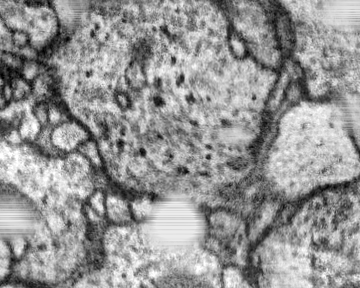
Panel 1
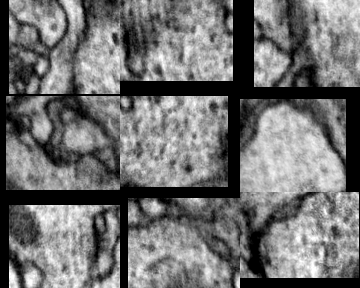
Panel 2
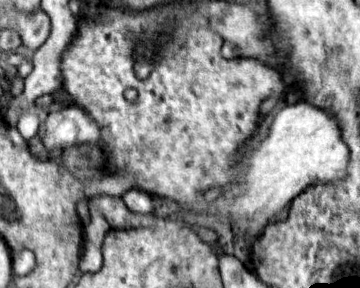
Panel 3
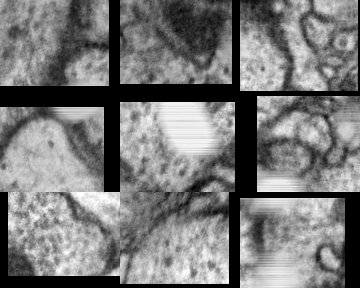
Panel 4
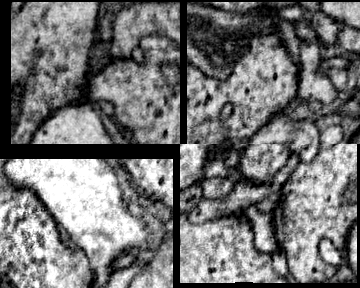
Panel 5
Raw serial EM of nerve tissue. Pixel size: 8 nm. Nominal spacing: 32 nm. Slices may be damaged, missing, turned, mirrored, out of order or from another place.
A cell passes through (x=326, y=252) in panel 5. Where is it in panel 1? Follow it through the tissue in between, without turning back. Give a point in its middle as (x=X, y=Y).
(x=16, y=243)

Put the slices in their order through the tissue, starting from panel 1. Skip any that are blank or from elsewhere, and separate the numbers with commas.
1, 2, 3, 4, 5

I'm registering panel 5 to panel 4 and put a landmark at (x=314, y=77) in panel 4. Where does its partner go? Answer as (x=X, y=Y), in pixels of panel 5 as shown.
(x=325, y=83)

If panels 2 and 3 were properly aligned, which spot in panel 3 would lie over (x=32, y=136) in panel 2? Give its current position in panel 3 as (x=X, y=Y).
(x=17, y=131)

